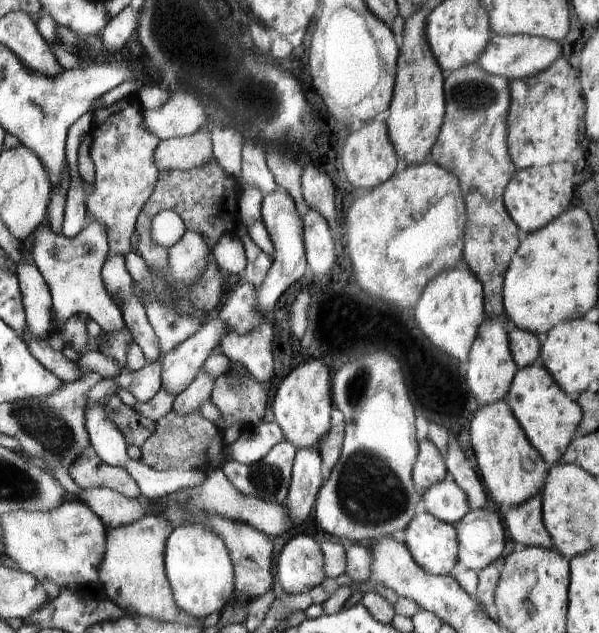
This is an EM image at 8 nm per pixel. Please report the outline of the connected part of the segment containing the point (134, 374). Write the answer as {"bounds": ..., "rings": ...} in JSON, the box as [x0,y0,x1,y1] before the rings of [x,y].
{"bounds":[114,362,162,402],"rings":[[[145,362],[138,370],[125,370],[114,377],[114,382],[123,389],[128,389],[137,401],[146,402],[155,397],[156,392],[162,387],[160,378],[160,362]]]}

